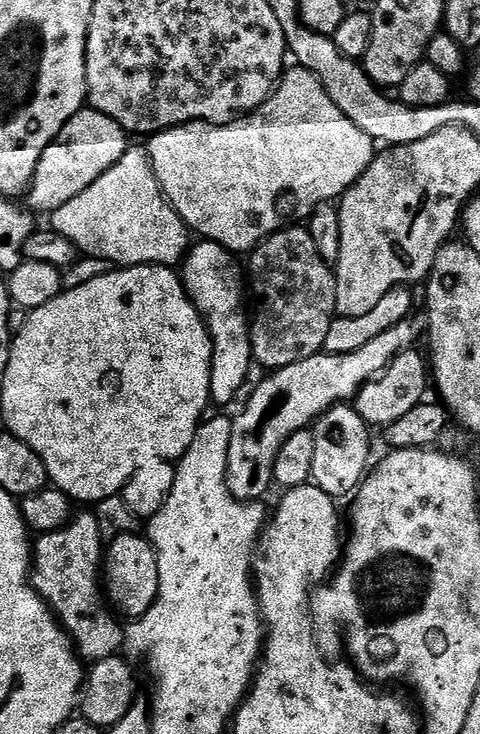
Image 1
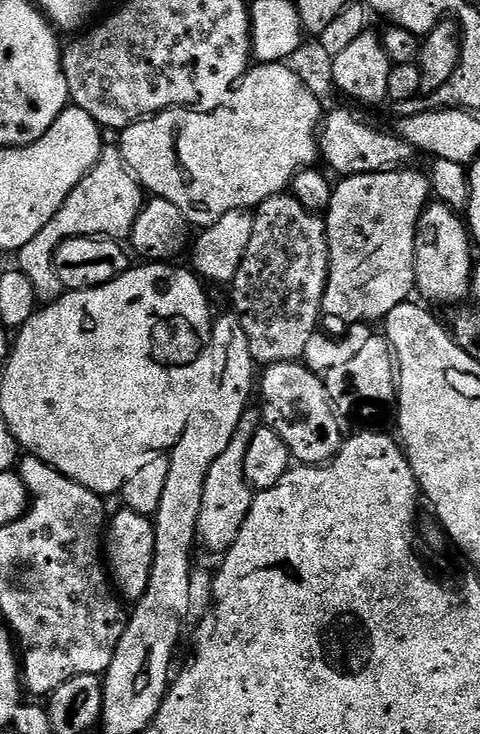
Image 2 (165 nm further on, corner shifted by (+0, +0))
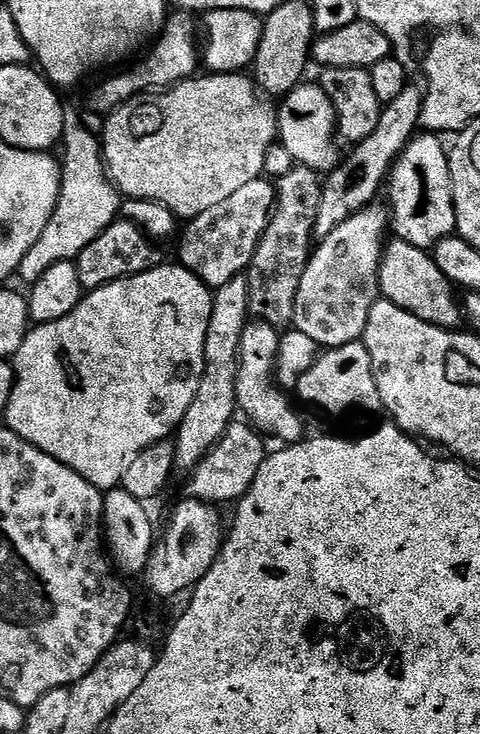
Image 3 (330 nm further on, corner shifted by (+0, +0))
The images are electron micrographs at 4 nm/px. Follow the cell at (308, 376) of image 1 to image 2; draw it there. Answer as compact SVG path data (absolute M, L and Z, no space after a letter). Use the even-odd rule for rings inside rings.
M252 410L245 412L244 417L238 422L238 430L234 438L230 438L230 446L226 446L226 450L222 450L218 458L214 458L214 466L206 476L206 490L202 494L202 510L196 523L196 530L199 543L201 545L204 543L210 551L217 554L223 554L232 547L250 514L254 489L246 478L244 459L257 429L257 413Z

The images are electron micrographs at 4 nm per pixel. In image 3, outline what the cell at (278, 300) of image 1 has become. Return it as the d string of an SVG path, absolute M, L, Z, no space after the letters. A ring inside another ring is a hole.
M297 166L290 170L290 174L279 177L274 187L276 206L272 209L272 217L254 250L254 258L249 262L246 273L250 286L248 311L255 319L284 330L294 318L298 286L302 282L302 274L306 274L308 258L314 251L318 202L322 202L324 186L321 173Z

